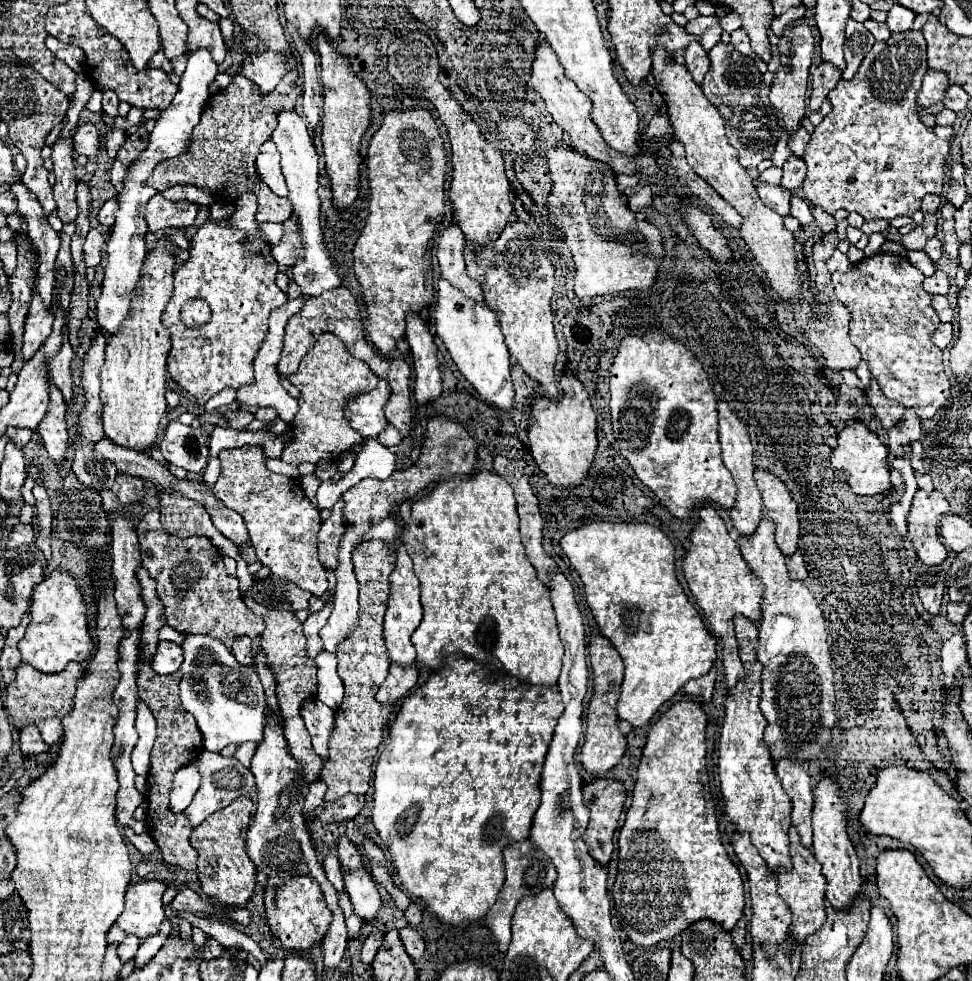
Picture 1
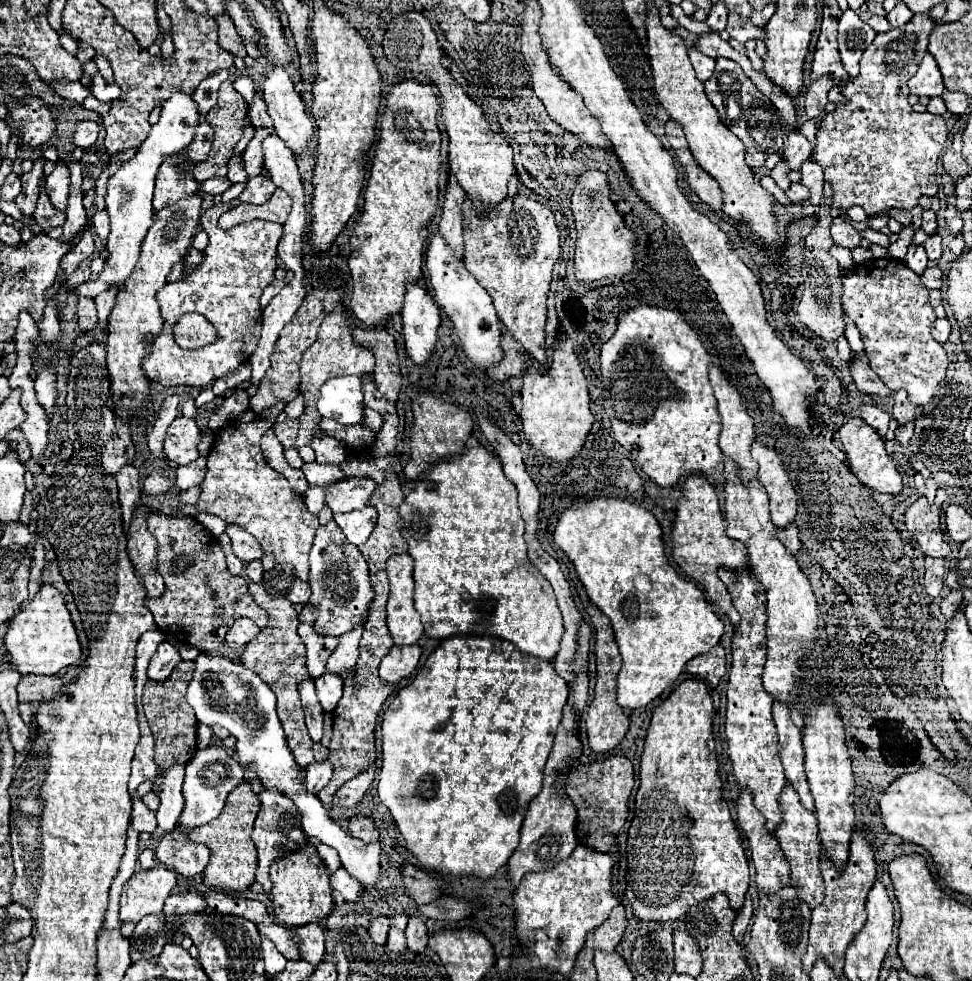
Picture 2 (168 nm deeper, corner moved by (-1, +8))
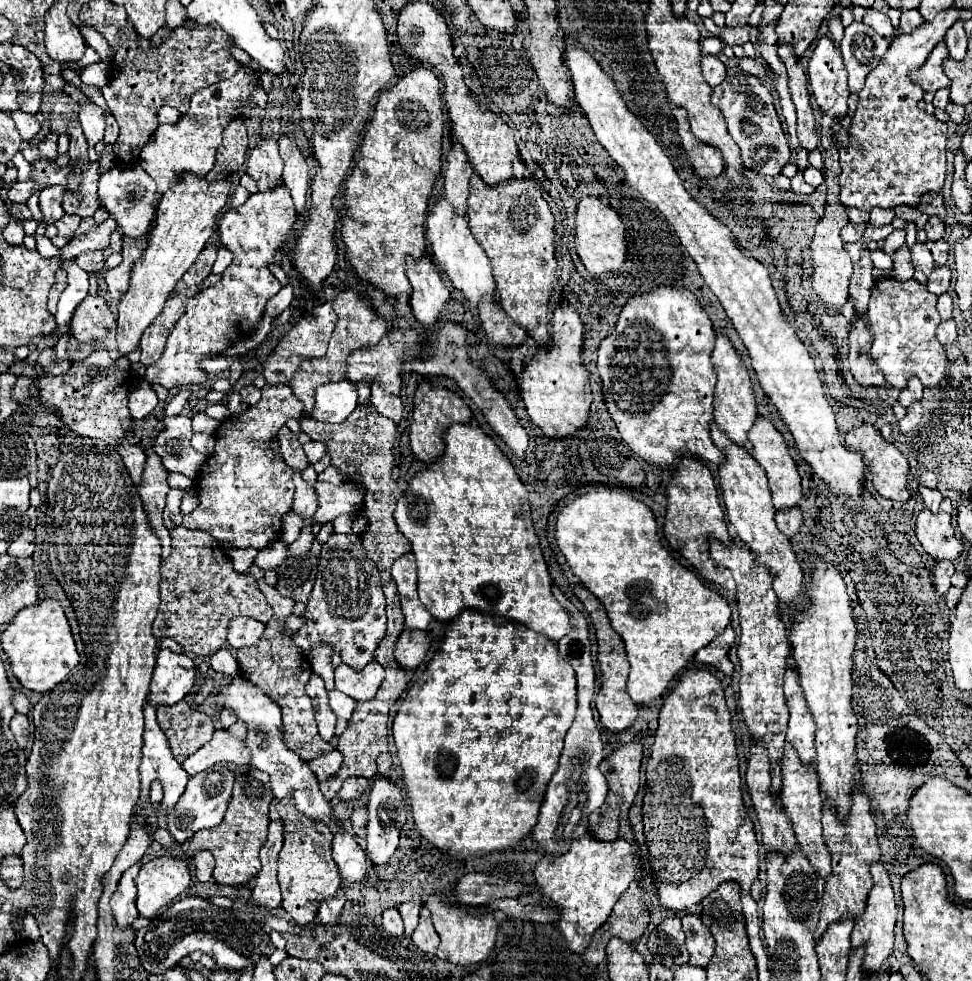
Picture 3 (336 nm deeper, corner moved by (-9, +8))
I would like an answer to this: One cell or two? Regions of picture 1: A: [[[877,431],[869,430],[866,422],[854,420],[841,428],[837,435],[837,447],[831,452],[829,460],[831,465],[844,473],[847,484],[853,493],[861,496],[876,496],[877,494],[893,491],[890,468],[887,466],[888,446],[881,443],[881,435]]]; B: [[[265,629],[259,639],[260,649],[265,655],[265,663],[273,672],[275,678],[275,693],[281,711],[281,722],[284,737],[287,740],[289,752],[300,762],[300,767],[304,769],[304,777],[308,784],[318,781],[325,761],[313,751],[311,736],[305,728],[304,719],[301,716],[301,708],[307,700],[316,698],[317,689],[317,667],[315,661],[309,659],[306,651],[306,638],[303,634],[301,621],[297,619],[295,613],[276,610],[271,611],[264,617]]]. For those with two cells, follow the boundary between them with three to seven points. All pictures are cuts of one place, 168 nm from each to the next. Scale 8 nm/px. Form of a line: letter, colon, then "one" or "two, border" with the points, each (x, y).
A: one
B: one

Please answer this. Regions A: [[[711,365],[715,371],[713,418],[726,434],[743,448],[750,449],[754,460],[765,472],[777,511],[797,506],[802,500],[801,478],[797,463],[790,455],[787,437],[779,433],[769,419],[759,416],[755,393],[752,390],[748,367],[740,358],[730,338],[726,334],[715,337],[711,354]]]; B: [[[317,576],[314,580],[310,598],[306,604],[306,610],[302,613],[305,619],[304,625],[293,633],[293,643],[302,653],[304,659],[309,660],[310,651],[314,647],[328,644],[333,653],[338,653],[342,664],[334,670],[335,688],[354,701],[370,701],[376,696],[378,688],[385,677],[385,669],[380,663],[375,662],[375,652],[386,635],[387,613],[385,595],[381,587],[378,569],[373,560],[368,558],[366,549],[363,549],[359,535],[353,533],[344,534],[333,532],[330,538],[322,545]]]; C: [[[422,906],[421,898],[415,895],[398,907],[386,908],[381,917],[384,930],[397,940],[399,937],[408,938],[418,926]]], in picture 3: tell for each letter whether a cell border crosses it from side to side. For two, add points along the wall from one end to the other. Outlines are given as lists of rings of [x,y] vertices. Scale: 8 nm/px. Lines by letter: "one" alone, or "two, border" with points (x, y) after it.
A: two, border (758, 415), (746, 435), (750, 448)
B: two, border (374, 662), (369, 663), (361, 671), (355, 671), (344, 663), (342, 664)
C: two, border (397, 907), (404, 925), (404, 936)

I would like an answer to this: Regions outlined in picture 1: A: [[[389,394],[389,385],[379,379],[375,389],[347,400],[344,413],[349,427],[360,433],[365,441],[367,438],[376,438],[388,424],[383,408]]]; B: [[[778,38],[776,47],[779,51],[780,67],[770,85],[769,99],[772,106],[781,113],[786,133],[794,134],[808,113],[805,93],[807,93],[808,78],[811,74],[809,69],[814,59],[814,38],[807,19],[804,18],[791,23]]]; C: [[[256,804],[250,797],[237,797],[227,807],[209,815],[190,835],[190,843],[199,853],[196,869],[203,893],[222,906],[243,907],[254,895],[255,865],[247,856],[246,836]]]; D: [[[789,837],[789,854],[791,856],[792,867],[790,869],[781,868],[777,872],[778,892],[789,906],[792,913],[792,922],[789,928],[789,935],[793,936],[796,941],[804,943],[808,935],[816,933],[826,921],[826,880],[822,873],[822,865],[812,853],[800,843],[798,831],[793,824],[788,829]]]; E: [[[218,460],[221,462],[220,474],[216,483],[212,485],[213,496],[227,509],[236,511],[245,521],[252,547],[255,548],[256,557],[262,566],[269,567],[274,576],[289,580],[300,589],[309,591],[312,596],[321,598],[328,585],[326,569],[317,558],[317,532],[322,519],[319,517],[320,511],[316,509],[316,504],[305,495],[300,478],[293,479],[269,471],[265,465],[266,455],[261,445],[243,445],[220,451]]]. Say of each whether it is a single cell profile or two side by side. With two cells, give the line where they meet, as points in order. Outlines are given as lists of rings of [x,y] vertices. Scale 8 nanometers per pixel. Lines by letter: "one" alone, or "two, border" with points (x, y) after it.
A: one
B: one
C: one
D: one
E: one

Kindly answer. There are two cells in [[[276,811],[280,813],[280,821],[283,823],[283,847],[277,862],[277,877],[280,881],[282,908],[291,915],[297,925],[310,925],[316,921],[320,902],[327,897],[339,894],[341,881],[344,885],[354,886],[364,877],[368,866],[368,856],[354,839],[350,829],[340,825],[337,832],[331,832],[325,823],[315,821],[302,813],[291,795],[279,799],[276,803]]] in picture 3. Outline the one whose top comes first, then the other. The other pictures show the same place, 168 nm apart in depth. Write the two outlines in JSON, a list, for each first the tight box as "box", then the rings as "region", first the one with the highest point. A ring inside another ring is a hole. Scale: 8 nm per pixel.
[{"box":[276,795,342,925],"region":[[[291,795],[279,799],[276,803],[276,811],[280,813],[284,837],[277,862],[282,908],[291,915],[297,925],[310,925],[316,921],[320,902],[342,891],[341,873],[333,858],[333,832],[325,823],[307,817],[296,808]]]},{"box":[332,825,368,886],"region":[[[340,825],[332,838],[333,858],[341,873],[344,885],[354,886],[364,877],[368,856],[354,839],[350,829]]]}]

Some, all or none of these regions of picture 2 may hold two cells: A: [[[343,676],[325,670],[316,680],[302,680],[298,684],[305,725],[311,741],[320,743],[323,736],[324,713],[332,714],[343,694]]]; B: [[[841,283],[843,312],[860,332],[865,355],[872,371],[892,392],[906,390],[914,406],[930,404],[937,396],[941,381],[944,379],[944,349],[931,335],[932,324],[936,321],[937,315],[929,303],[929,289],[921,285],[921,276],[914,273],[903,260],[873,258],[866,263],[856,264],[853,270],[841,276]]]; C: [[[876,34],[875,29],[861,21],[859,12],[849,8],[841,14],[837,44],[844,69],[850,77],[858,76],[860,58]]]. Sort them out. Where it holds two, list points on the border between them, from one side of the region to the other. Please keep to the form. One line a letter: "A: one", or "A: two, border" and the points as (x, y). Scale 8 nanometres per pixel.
A: two, border (314, 680), (316, 696), (319, 704), (325, 711)
B: one
C: one

